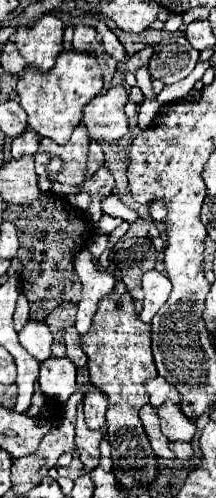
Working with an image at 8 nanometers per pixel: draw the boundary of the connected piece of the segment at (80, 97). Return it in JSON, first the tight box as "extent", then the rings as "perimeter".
{"extent":[17,50,103,144],"perimeter":[[[65,50],[57,56],[55,66],[49,72],[37,72],[37,68],[25,68],[19,82],[17,94],[19,104],[27,112],[27,124],[43,138],[51,138],[55,142],[65,144],[75,126],[81,124],[83,112],[81,108],[99,96],[103,88],[101,68],[97,60],[89,54]]]}

